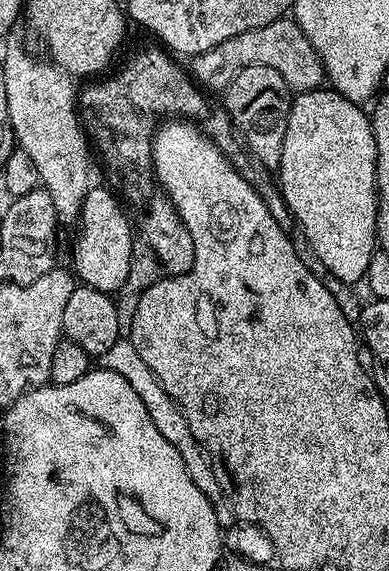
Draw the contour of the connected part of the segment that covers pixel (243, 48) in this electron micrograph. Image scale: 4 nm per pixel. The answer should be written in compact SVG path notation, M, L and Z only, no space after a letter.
M281 18L262 26L258 30L246 30L246 34L234 34L226 42L219 44L214 50L206 50L202 54L191 57L190 72L197 84L205 90L217 88L223 90L246 66L270 66L282 74L293 93L313 92L325 83L324 67L310 46L310 38L302 34L295 19Z

